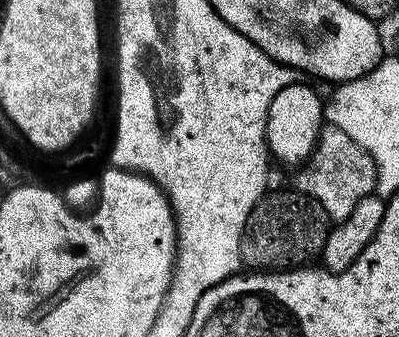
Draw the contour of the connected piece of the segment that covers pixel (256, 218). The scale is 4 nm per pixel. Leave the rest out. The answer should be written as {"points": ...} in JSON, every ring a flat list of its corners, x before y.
{"points":[[297,189,273,191,263,195,244,225,244,233,240,237,240,257,243,264,255,271,285,271,313,264,321,256,332,226,328,213,324,213,324,205,320,205,318,199,303,195]]}

